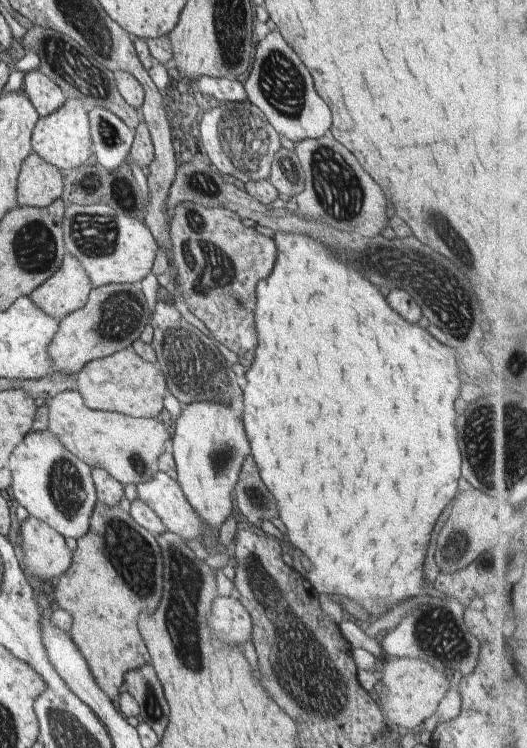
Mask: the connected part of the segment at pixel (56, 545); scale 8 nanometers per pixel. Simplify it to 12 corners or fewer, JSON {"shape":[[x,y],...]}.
{"shape":[[30,515],[20,523],[25,576],[48,582],[72,564],[64,536]]}

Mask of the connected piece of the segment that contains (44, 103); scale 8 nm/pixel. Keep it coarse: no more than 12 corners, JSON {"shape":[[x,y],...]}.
{"shape":[[39,69],[24,74],[21,89],[41,117],[66,100]]}

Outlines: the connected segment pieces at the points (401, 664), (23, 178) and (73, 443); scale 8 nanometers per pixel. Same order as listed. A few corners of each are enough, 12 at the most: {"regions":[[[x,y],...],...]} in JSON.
{"regions":[[[387,658],[386,721],[423,724],[450,690],[451,676],[426,661]],[[36,152],[22,163],[18,205],[42,208],[62,196],[63,178]],[[48,402],[48,429],[123,487],[160,472],[170,436],[155,418]]]}

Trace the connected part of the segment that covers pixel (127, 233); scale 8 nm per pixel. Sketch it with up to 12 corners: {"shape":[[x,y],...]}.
{"shape":[[66,205],[66,250],[92,286],[151,273],[144,221]]}

